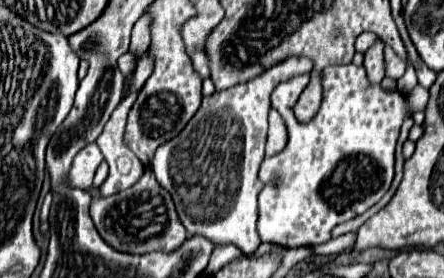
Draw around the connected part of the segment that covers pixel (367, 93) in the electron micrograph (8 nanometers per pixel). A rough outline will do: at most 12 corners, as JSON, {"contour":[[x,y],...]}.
{"contour":[[351,63],[275,87],[289,141],[259,169],[259,237],[327,243],[393,181],[407,113]]}

